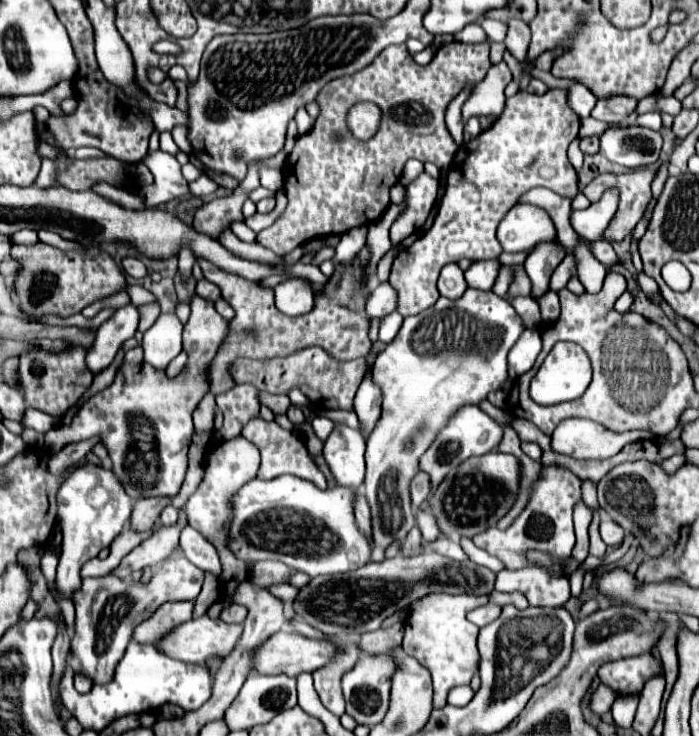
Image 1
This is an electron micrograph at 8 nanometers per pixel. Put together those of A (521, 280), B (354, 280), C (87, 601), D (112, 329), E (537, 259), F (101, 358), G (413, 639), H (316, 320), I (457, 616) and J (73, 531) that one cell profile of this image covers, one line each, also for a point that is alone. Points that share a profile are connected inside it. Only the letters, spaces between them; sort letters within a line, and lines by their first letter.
A
B H
C
D F
E
G I
J

